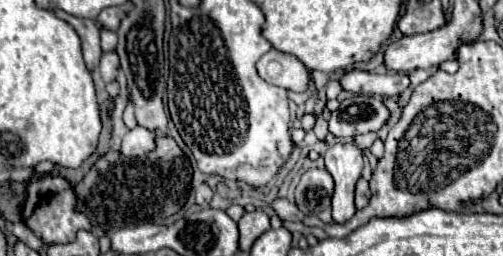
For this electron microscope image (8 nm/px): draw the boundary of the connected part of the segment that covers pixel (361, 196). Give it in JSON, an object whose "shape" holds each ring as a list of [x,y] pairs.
{"shape":[[[358,179],[358,183],[356,183],[356,209],[364,209],[368,201],[370,201],[368,181],[366,179]]]}

